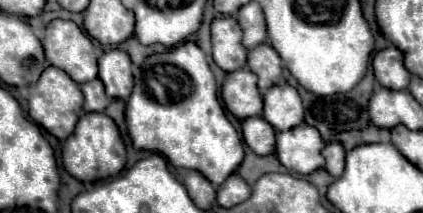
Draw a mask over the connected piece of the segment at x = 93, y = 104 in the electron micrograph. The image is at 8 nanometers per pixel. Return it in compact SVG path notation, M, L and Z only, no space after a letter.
M99 78L81 84L81 92L85 96L85 106L83 106L85 112L103 112L111 104L111 98L105 94L105 88Z

